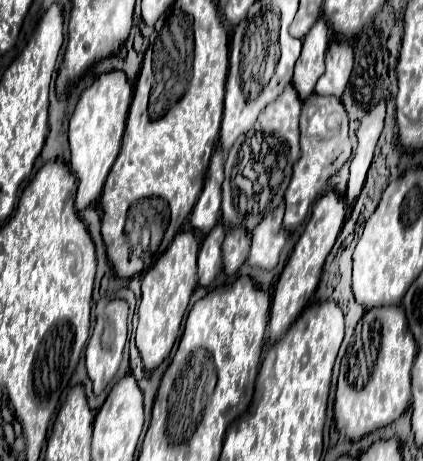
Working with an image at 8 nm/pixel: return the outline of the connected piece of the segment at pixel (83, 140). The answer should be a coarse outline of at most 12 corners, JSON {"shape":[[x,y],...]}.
{"shape":[[103,73],[71,115],[79,211],[121,151],[133,85]]}

